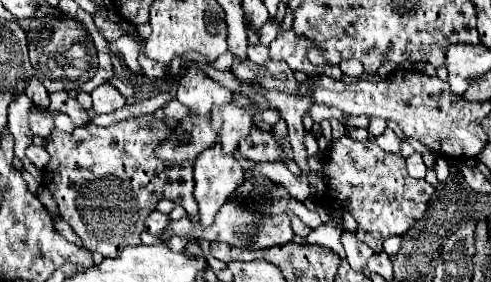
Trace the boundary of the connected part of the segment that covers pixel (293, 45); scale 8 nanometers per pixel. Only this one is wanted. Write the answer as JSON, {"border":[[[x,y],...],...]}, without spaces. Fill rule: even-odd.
{"border":[[[294,29],[280,31],[278,37],[270,45],[272,59],[284,59],[292,71],[304,71],[308,75],[328,75],[336,80],[342,80],[342,71],[338,65],[312,65],[306,59],[306,51],[310,51],[314,43],[302,35],[296,35]]]}

